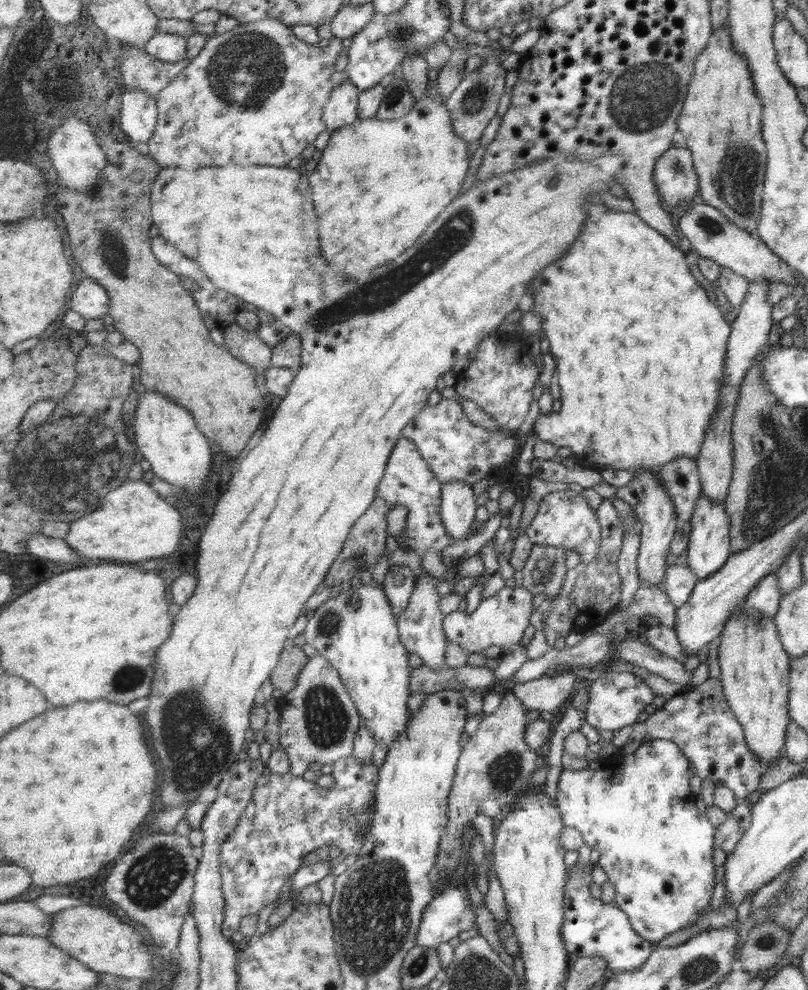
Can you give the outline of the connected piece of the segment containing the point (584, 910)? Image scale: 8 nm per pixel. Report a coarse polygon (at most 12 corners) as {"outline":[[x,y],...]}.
{"outline":[[591,866],[568,870],[562,935],[573,956],[641,969],[655,946],[621,908],[591,894]]}

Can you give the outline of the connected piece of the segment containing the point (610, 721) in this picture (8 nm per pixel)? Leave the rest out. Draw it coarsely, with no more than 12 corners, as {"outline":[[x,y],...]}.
{"outline":[[631,672],[599,675],[590,684],[585,721],[616,731],[643,718],[655,700]]}

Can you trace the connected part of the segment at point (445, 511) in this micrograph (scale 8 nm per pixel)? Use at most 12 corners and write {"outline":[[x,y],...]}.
{"outline":[[464,480],[443,482],[442,521],[457,542],[470,536],[477,496]]}

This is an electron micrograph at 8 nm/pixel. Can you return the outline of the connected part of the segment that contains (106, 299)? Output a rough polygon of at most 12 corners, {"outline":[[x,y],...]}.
{"outline":[[87,277],[70,296],[70,308],[87,320],[110,314],[111,297]]}

